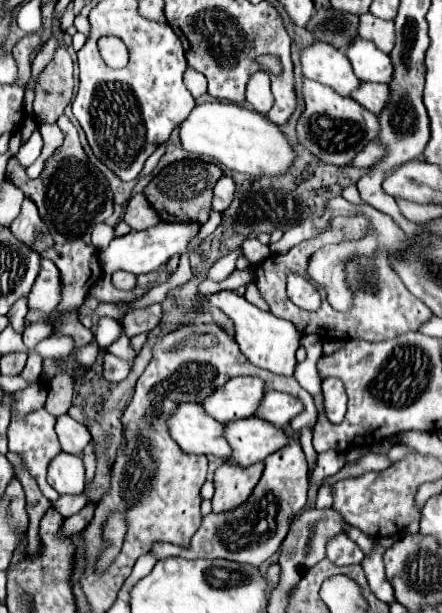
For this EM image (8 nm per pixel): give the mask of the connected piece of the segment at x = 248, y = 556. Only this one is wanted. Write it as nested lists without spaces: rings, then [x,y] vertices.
[[[286,426],[288,432],[288,444],[284,448],[280,448],[278,452],[270,454],[264,464],[264,474],[256,486],[256,490],[252,492],[252,496],[246,500],[246,504],[242,504],[240,508],[236,508],[234,512],[224,512],[224,514],[208,514],[202,520],[202,526],[198,528],[198,532],[192,536],[192,542],[188,548],[176,546],[176,544],[168,544],[168,542],[156,542],[152,546],[152,552],[158,556],[158,560],[168,558],[168,556],[180,556],[186,560],[198,560],[198,558],[224,558],[224,560],[232,560],[232,562],[240,562],[240,564],[252,564],[252,566],[260,566],[264,560],[268,560],[272,554],[276,554],[276,550],[280,548],[286,532],[288,532],[288,524],[290,520],[304,508],[306,504],[306,490],[308,490],[308,462],[306,456],[298,444],[298,438],[294,434],[294,430],[288,430],[290,426]]]

